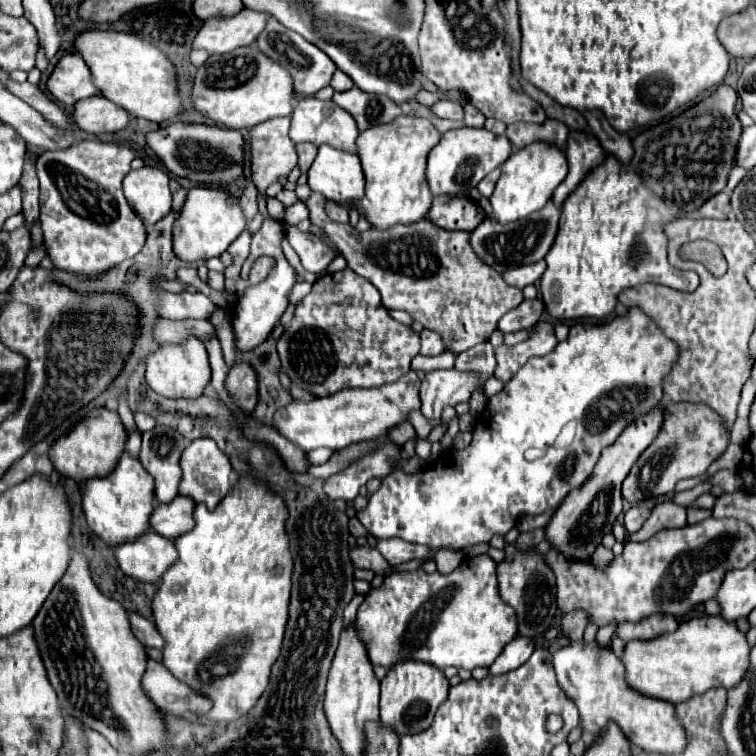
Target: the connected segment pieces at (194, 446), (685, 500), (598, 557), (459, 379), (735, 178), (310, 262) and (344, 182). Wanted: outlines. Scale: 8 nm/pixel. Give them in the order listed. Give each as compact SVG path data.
M195 439L193 443L189 443L181 457L181 469L183 479L179 485L179 493L191 497L195 503L205 503L209 511L213 511L231 489L231 463L225 453L219 451L213 439Z
M705 482L697 485L693 489L676 492L672 501L677 505L686 507L689 506L694 500L696 500L703 493L709 492L712 489L710 482Z
M597 545L597 553L593 553L593 563L597 567L605 567L611 559L613 559L613 551L603 547L603 545Z
M455 367L429 371L421 381L421 413L429 419L441 419L445 405L469 401L479 385L481 379L475 371L459 371Z
M735 166L731 173L729 174L727 185L724 191L727 194L731 194L734 188L739 184L739 182L745 177L746 170L743 167Z
M289 227L287 241L299 255L303 269L311 273L323 273L327 265L337 257L337 251L329 247L321 237L309 231L299 231L297 227Z
M321 145L309 169L309 187L339 205L357 201L357 197L365 193L365 177L359 157Z

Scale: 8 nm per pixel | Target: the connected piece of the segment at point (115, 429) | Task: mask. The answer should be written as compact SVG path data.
M105 407L93 409L91 415L81 421L69 435L63 437L63 441L57 441L51 451L51 463L53 467L67 479L73 479L75 483L85 483L85 477L103 477L117 465L117 457L121 451L125 451L127 443L127 431L117 415L117 411L109 411Z

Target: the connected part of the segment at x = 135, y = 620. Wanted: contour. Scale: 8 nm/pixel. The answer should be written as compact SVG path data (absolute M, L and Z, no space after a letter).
M131 615L129 617L131 629L135 633L135 637L145 645L145 647L155 647L155 649L163 649L165 641L161 641L161 635L157 633L157 627L153 625L153 621L141 617L141 615Z

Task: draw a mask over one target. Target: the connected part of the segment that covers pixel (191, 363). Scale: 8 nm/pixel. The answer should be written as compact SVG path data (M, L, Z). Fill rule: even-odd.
M191 337L185 345L163 345L147 357L147 385L167 399L197 399L211 381L211 367L207 349L201 341Z

